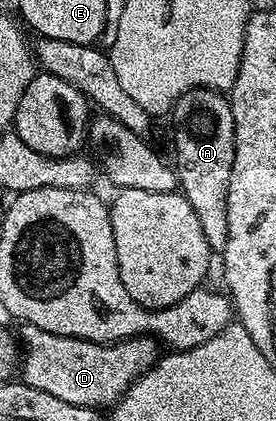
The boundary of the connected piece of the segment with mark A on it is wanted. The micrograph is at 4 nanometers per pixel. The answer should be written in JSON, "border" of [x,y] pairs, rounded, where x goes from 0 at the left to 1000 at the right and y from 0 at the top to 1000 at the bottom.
{"border":[[[703,209],[634,242],[627,276],[652,454],[696,499],[710,499],[725,546],[739,546],[739,575],[754,575],[764,601],[797,603],[826,575],[826,432],[848,382],[848,283],[833,240],[768,209]]]}

